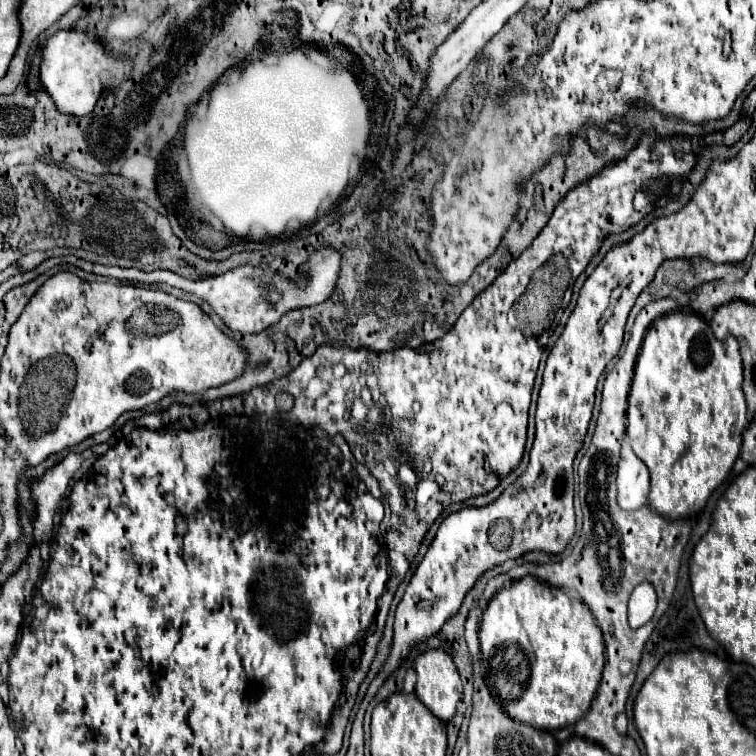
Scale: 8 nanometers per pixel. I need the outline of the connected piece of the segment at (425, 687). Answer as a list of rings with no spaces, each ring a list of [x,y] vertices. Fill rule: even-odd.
[[[427,649],[417,657],[415,673],[417,697],[437,719],[447,723],[463,697],[463,683],[453,659],[441,649]]]

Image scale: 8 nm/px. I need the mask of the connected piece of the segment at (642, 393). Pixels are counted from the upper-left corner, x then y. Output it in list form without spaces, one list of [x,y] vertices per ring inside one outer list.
[[[675,311],[655,319],[637,357],[625,427],[633,453],[647,465],[651,475],[647,507],[653,513],[673,521],[703,511],[707,499],[725,481],[735,459],[739,457],[741,435],[747,425],[743,367],[737,339],[715,339],[709,323],[695,313]]]

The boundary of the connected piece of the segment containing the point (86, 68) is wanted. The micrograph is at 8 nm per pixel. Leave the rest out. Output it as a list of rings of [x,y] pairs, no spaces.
[[[57,31],[43,49],[41,83],[61,113],[79,117],[91,113],[101,91],[119,87],[129,77],[129,73],[131,63],[125,57],[115,57],[113,53],[105,51],[99,39],[89,37],[83,31]]]

